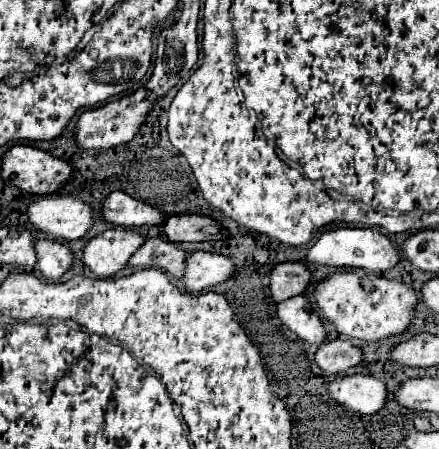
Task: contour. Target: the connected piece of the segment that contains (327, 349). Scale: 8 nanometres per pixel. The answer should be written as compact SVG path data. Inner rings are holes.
M328 341L316 351L316 363L326 375L342 375L362 363L362 349L352 341Z

